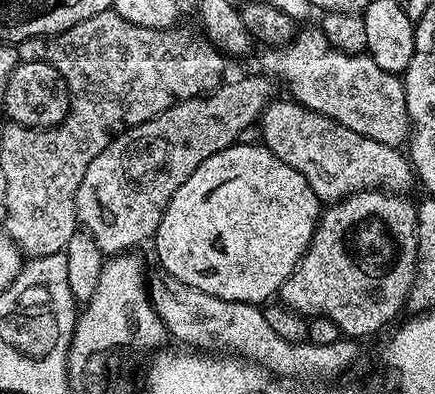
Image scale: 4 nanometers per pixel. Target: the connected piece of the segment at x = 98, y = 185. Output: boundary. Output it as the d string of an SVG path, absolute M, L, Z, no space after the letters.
M266 76L255 78L239 78L236 82L224 81L216 90L202 98L190 98L170 106L165 112L154 114L140 126L132 126L130 130L123 131L119 137L114 138L85 168L85 176L77 188L75 197L75 215L79 218L79 226L97 244L97 248L107 256L114 256L139 248L143 241L154 239L157 228L161 224L161 216L177 188L209 160L217 152L236 145L239 138L251 125L262 119L267 105L276 97L276 83Z

